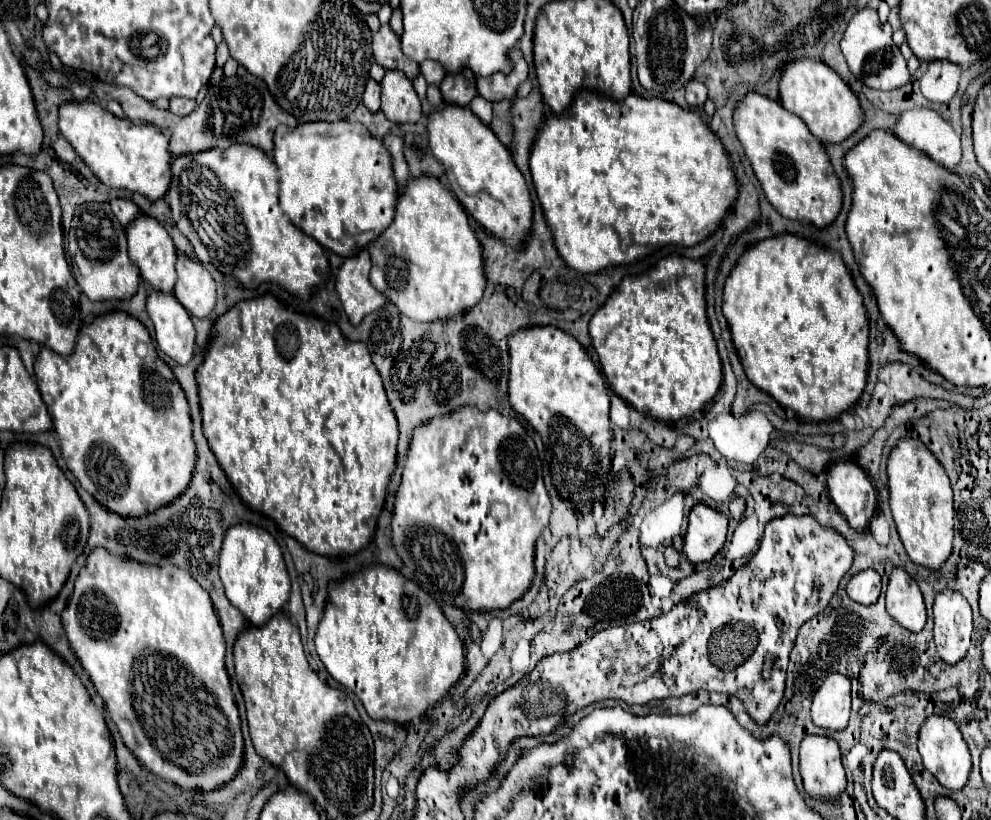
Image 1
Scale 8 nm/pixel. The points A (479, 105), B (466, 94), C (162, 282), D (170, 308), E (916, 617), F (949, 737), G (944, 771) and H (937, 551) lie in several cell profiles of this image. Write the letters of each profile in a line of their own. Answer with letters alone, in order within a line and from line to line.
A
B
C
D
E
F G
H

